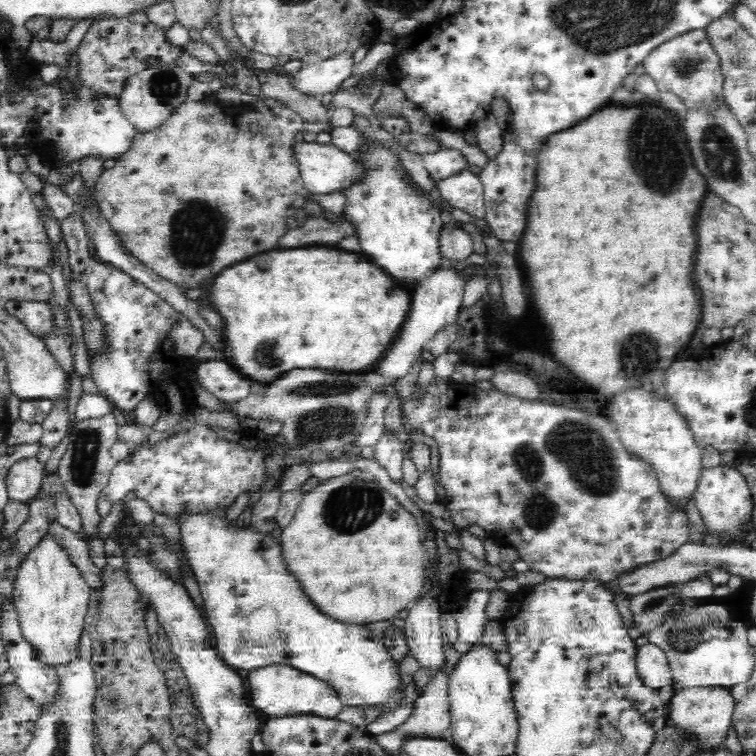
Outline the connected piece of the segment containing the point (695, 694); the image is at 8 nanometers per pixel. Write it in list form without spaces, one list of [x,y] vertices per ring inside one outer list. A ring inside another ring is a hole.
[[[688,688],[677,690],[668,703],[666,725],[693,748],[693,754],[710,754],[725,748],[728,732],[733,724],[734,701],[729,690],[723,688]]]

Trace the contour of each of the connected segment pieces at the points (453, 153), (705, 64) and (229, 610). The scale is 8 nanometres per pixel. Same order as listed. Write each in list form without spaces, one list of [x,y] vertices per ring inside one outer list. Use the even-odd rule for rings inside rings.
[[[440,146],[433,151],[424,151],[423,163],[434,181],[462,172],[470,164],[459,149]]]
[[[693,30],[661,44],[643,62],[645,74],[657,85],[658,92],[676,96],[689,112],[700,111],[716,118],[722,108],[729,108],[725,97],[725,77],[720,55],[710,42],[706,30]]]
[[[216,514],[204,518],[190,516],[180,523],[182,550],[200,588],[204,617],[221,661],[236,673],[282,664],[323,680],[338,693],[345,706],[382,703],[386,712],[398,706],[404,698],[404,694],[397,692],[399,667],[389,661],[385,648],[369,639],[367,630],[362,628],[364,625],[352,626],[352,623],[334,620],[310,604],[300,584],[286,572],[280,560],[278,544],[274,540],[277,534],[254,534],[249,527],[238,529],[222,522],[224,515]]]

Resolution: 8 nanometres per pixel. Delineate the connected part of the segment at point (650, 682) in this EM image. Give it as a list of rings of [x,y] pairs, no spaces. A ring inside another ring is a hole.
[[[656,643],[639,646],[636,663],[638,673],[648,688],[660,689],[668,684],[673,685],[667,656]]]

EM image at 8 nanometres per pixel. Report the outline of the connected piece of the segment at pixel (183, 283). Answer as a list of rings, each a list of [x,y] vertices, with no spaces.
[[[266,95],[256,96],[256,100],[243,105],[222,104],[216,96],[203,101],[191,101],[186,98],[181,105],[173,108],[170,116],[157,127],[147,131],[136,130],[130,146],[117,159],[112,168],[107,168],[99,176],[95,186],[95,204],[100,214],[108,221],[112,230],[121,238],[126,250],[140,262],[143,262],[161,280],[166,280],[180,290],[197,288],[202,282],[218,276],[219,272],[230,265],[242,262],[248,256],[254,256],[264,250],[274,250],[276,241],[287,230],[286,219],[296,216],[303,207],[305,196],[308,194],[297,159],[296,134],[302,132],[305,120],[290,107],[279,100]]]

